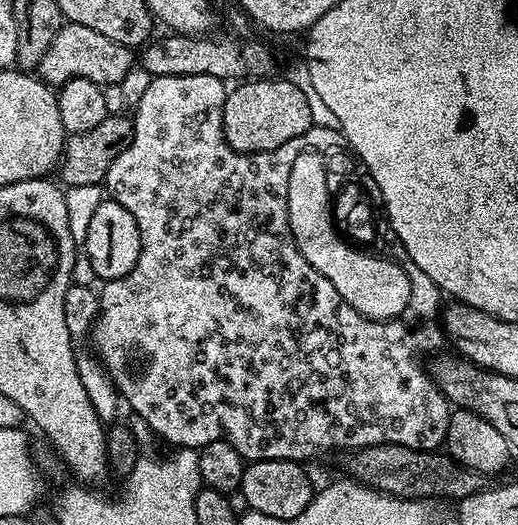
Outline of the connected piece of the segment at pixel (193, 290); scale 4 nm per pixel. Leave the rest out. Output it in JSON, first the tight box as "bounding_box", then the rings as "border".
{"bounding_box":[92,73,452,463],"border":[[[205,73],[204,75],[172,75],[171,77],[156,77],[151,80],[150,86],[144,92],[144,97],[140,99],[138,105],[133,110],[132,120],[134,134],[131,135],[131,141],[128,143],[126,150],[111,165],[111,169],[107,171],[104,180],[104,189],[107,194],[115,201],[120,203],[120,207],[124,207],[124,211],[128,211],[132,215],[132,219],[136,219],[136,227],[140,231],[140,253],[136,259],[136,265],[132,267],[132,271],[128,271],[128,275],[124,275],[115,281],[107,281],[101,287],[102,291],[98,296],[98,316],[93,324],[92,336],[94,335],[94,349],[98,361],[105,366],[105,372],[109,374],[111,380],[118,377],[118,357],[122,357],[122,349],[130,349],[130,345],[138,345],[138,341],[142,341],[142,349],[146,349],[146,353],[150,353],[150,369],[146,369],[146,377],[142,377],[142,381],[138,381],[138,385],[126,385],[126,391],[121,395],[126,402],[130,404],[130,409],[155,433],[158,437],[163,437],[168,444],[174,445],[170,447],[181,447],[183,450],[201,451],[204,446],[213,441],[226,441],[232,447],[236,447],[236,451],[247,462],[251,461],[296,461],[299,463],[307,463],[313,457],[322,457],[325,453],[330,453],[333,449],[346,449],[345,451],[353,451],[356,449],[367,449],[373,445],[403,445],[404,447],[412,447],[413,449],[429,449],[437,450],[439,446],[446,440],[446,432],[448,431],[448,423],[452,406],[446,397],[439,391],[434,378],[430,376],[427,366],[422,365],[422,353],[430,353],[434,355],[439,352],[438,349],[444,345],[444,330],[439,324],[440,317],[434,313],[434,293],[430,293],[430,309],[422,309],[421,317],[426,317],[426,325],[415,322],[412,327],[405,323],[402,319],[389,321],[371,321],[364,315],[357,313],[352,306],[345,302],[345,299],[337,293],[336,288],[320,273],[312,267],[308,260],[304,259],[304,255],[297,249],[297,245],[293,239],[293,233],[289,229],[289,213],[288,213],[288,177],[292,168],[292,163],[296,157],[306,150],[327,151],[326,149],[343,148],[344,138],[341,129],[329,130],[325,127],[311,125],[310,130],[302,137],[296,139],[288,139],[288,143],[284,143],[284,147],[276,147],[276,151],[264,151],[263,153],[237,153],[229,143],[224,139],[224,99],[228,92],[227,82],[221,81],[218,77],[213,77]]]}

